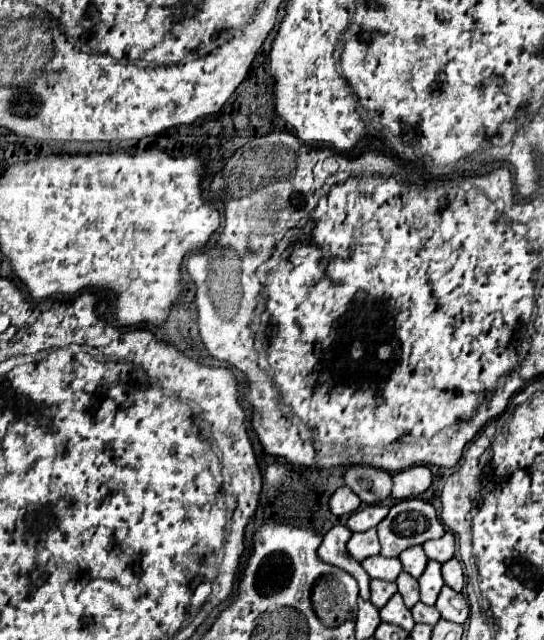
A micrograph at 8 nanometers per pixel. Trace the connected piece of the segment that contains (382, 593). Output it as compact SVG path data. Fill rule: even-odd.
M373 579L371 581L371 603L377 609L381 609L391 599L393 593L397 593L397 585L395 583L385 583L381 579Z

